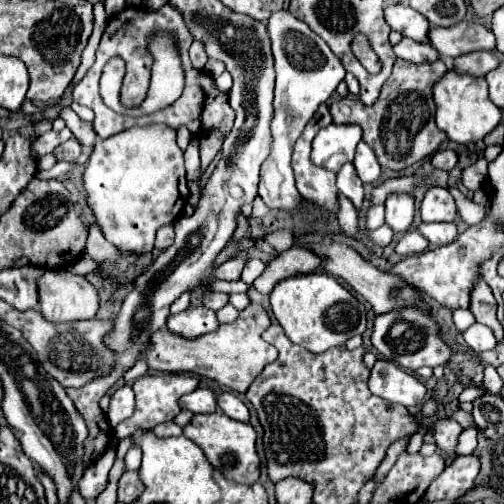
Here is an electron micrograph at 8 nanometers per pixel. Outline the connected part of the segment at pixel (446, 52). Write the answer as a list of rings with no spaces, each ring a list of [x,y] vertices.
[[[460,22],[450,28],[430,26],[428,42],[444,58],[458,58],[474,50],[496,50],[494,34],[476,22]]]

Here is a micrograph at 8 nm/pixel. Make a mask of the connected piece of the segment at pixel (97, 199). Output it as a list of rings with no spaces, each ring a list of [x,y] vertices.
[[[156,124],[132,126],[116,136],[96,142],[84,170],[84,188],[88,194],[88,204],[92,206],[96,222],[108,242],[112,242],[116,248],[154,248],[156,230],[172,224],[188,198],[182,154],[184,152],[176,144],[176,130],[172,130],[170,126]]]

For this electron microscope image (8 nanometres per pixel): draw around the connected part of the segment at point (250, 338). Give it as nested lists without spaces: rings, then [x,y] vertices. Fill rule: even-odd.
[[[250,304],[246,310],[240,312],[238,320],[230,324],[220,324],[218,330],[194,340],[170,334],[168,328],[156,330],[152,332],[150,338],[152,348],[144,350],[138,360],[146,360],[148,368],[156,372],[168,372],[168,374],[192,372],[216,380],[238,394],[244,394],[254,382],[254,378],[264,370],[264,366],[278,358],[278,350],[262,340],[262,332],[268,326],[270,326],[270,318],[266,310],[260,304]]]

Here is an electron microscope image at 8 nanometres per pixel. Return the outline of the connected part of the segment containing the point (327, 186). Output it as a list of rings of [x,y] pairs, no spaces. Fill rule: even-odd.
[[[326,104],[320,106],[320,110],[314,114],[314,118],[308,122],[306,130],[298,138],[294,152],[292,152],[292,170],[296,176],[296,188],[302,198],[312,202],[314,206],[336,214],[338,210],[338,190],[336,190],[336,174],[328,172],[320,166],[314,166],[310,162],[310,144],[316,132],[322,126],[332,124],[332,116]]]

